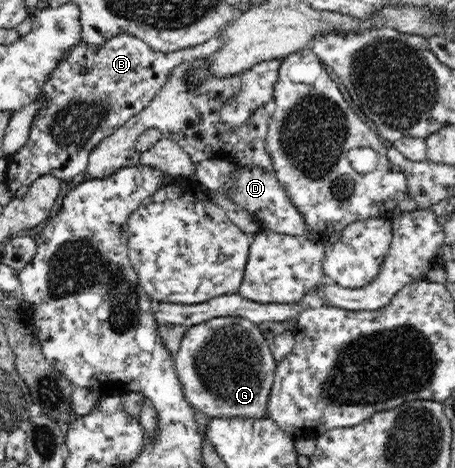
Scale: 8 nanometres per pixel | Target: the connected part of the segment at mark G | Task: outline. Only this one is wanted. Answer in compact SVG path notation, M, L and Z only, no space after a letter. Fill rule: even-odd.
M217 317L200 325L189 326L174 361L183 393L194 408L194 413L201 412L208 418L265 418L267 401L274 382L274 372L278 365L269 344L258 325L245 318Z

